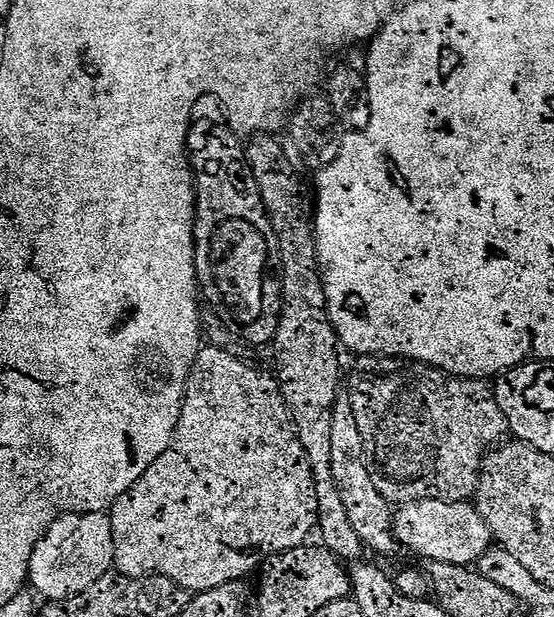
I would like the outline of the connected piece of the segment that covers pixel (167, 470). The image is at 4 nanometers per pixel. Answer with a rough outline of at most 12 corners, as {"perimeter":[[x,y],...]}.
{"perimeter":[[199,348],[113,568],[197,595],[311,540],[278,378]]}

